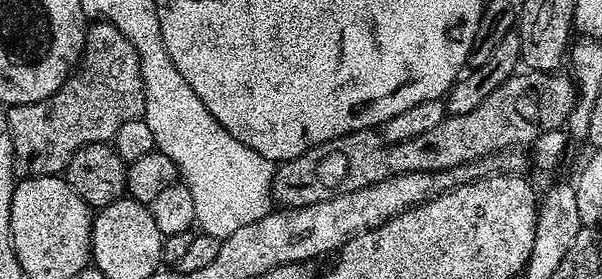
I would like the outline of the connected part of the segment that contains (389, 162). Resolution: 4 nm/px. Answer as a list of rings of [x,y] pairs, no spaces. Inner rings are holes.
[[[520,70],[510,75],[505,82],[497,85],[477,109],[460,115],[448,115],[441,121],[441,125],[429,129],[429,133],[421,133],[421,137],[413,137],[409,141],[388,143],[378,130],[354,131],[348,135],[337,137],[333,141],[325,141],[295,159],[280,162],[275,169],[275,180],[271,186],[274,202],[280,208],[304,207],[320,203],[326,199],[337,197],[341,193],[353,193],[357,189],[365,189],[374,183],[390,179],[392,175],[417,173],[418,171],[448,171],[454,167],[463,167],[466,163],[476,163],[478,159],[485,159],[498,155],[501,151],[518,148],[519,143],[534,144],[539,135],[547,130],[557,130],[566,124],[569,113],[575,107],[577,88],[574,78],[570,74],[552,73],[550,71]]]

